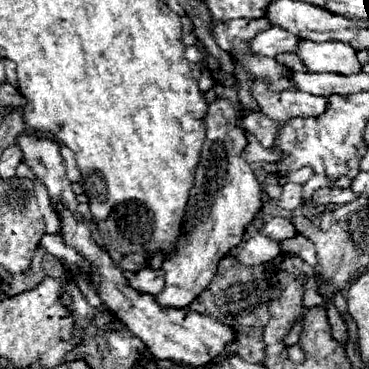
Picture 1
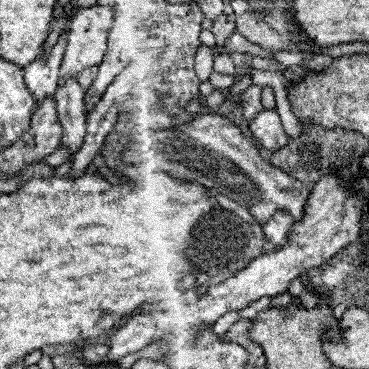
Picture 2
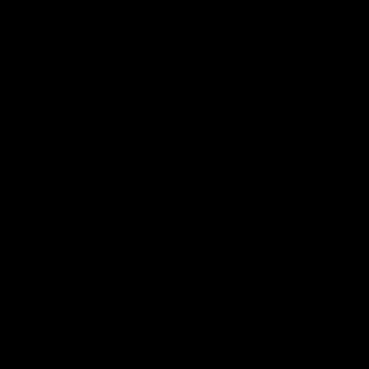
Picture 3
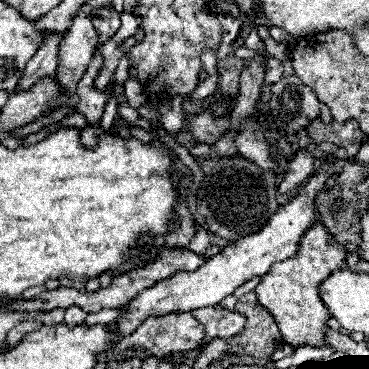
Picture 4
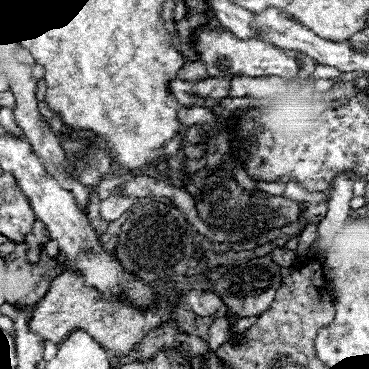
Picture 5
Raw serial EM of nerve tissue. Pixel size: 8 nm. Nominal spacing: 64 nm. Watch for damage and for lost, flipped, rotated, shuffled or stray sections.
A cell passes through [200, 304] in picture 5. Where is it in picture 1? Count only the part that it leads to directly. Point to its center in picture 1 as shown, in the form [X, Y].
[145, 281]

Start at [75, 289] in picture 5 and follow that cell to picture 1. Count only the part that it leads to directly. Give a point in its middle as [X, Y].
[32, 329]

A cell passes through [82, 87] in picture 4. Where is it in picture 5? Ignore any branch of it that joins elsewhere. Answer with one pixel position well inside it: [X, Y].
[217, 89]

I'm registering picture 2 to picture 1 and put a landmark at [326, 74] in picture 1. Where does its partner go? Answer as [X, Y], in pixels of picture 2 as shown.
[108, 38]

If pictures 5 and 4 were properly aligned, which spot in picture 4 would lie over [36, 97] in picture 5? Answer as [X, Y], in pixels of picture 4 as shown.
[73, 290]

